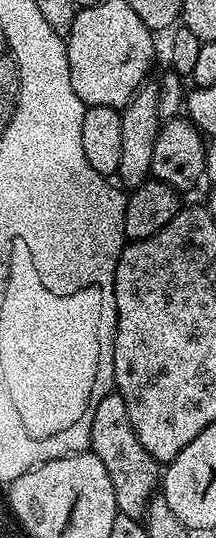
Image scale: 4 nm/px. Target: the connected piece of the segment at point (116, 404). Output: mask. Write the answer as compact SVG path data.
M117 391L107 393L105 399L101 399L101 403L97 403L97 411L93 411L89 449L90 452L97 455L97 459L101 459L101 463L109 475L109 483L113 483L113 495L119 512L136 519L142 518L143 514L147 512L147 504L152 497L156 496L157 490L160 488L161 465L160 462L153 459L153 455L149 455L149 451L145 451L145 447L141 447L141 439L137 439L137 435L133 431L133 423L129 423L129 411L125 411L125 399L121 399L121 395Z

